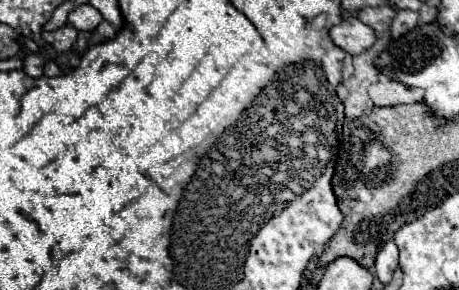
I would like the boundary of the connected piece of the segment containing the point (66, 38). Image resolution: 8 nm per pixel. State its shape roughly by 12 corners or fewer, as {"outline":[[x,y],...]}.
{"outline":[[64,25],[42,31],[43,40],[58,53],[68,51],[78,31]]}

